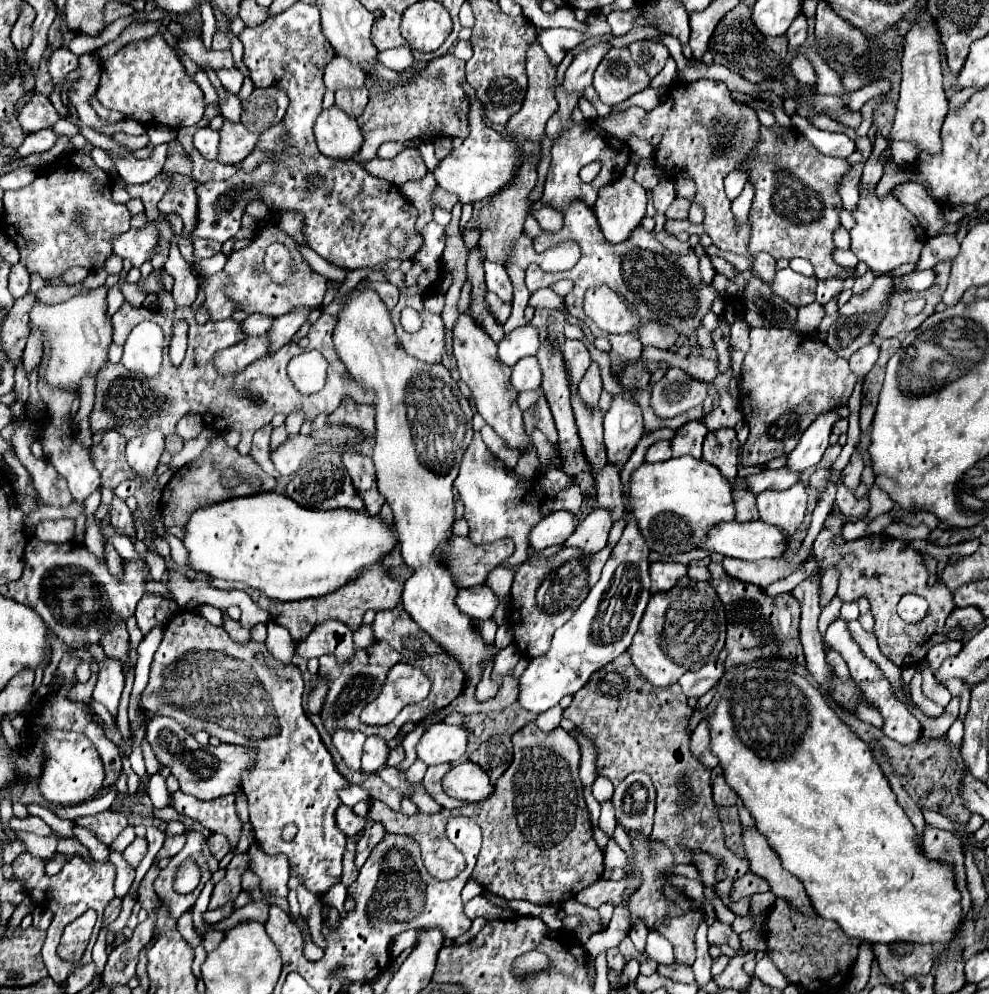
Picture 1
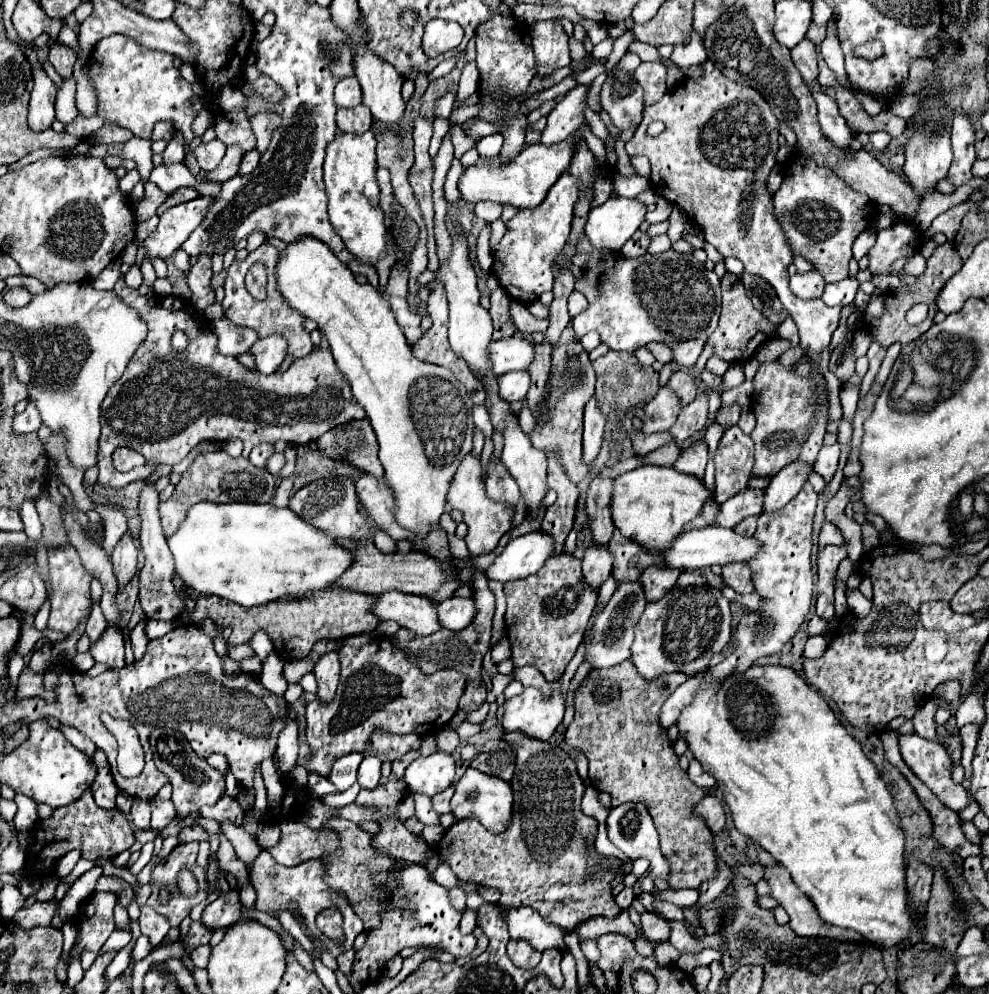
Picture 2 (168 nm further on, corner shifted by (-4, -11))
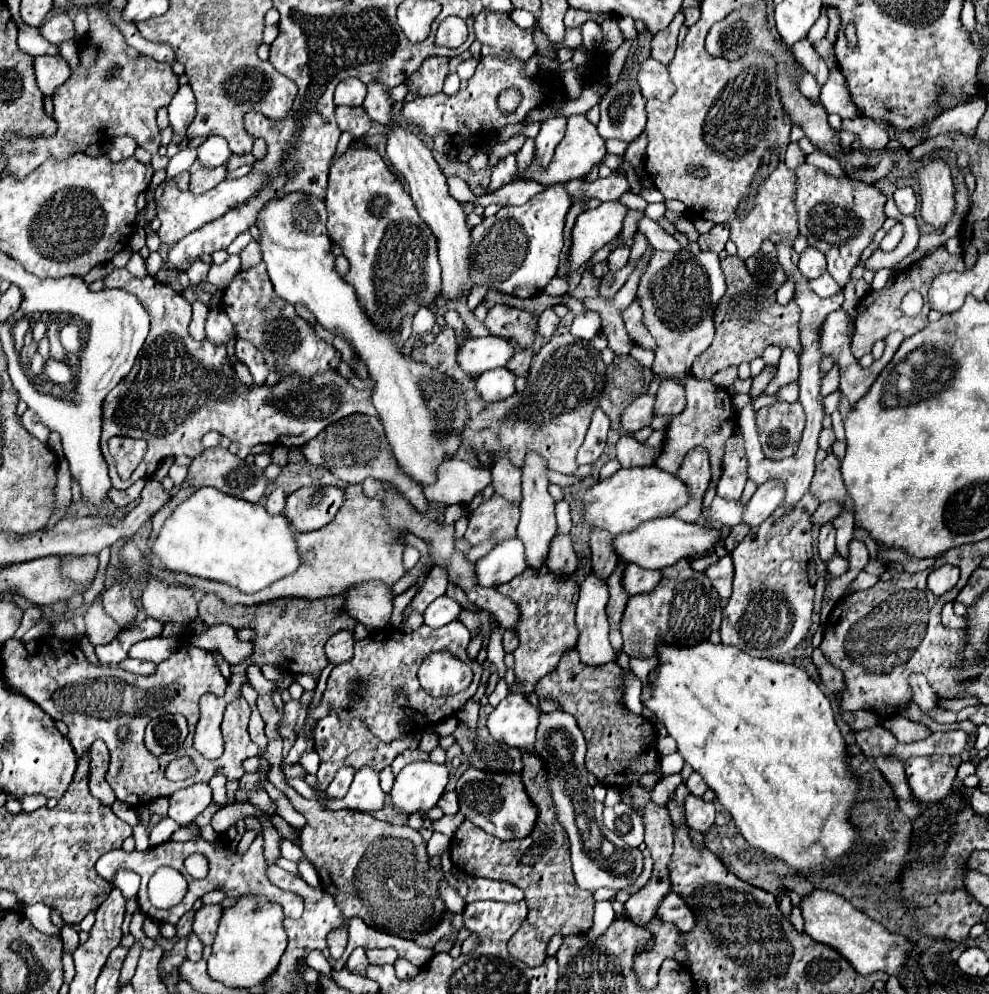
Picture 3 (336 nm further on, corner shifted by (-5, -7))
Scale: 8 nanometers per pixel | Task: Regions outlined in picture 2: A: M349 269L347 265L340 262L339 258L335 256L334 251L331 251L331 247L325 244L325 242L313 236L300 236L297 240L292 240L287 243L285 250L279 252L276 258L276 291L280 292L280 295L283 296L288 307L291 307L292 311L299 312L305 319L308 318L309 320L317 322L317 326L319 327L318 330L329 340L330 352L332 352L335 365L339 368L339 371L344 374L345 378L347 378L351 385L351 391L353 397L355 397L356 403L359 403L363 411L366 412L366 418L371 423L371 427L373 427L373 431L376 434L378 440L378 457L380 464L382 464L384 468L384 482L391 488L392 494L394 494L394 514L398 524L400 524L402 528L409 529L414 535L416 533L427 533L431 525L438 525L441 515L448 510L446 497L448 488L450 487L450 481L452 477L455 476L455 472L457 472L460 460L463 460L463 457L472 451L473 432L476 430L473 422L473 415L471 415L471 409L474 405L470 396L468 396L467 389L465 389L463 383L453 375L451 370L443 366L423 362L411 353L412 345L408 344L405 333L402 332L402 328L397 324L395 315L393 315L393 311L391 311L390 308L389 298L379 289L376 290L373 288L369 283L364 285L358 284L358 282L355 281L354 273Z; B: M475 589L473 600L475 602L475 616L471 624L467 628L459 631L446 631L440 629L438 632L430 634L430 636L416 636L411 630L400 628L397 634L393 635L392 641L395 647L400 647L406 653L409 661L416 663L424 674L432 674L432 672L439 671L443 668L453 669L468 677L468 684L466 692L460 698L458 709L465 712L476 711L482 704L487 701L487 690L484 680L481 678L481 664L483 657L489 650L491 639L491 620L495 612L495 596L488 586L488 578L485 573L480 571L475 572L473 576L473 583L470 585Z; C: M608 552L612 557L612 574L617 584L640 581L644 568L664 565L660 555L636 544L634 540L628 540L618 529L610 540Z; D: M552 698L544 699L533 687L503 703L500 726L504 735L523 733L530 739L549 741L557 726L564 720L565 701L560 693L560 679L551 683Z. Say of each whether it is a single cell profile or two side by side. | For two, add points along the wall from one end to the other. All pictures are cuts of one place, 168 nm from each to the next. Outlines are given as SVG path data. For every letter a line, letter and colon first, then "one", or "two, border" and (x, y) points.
A: one
B: one
C: one
D: one

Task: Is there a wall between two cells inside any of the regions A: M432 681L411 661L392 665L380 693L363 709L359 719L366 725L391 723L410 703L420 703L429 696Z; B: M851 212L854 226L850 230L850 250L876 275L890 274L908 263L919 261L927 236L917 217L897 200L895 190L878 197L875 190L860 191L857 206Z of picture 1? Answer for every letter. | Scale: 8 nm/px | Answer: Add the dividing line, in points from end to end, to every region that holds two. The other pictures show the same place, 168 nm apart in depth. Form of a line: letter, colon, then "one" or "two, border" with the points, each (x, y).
A: one
B: one

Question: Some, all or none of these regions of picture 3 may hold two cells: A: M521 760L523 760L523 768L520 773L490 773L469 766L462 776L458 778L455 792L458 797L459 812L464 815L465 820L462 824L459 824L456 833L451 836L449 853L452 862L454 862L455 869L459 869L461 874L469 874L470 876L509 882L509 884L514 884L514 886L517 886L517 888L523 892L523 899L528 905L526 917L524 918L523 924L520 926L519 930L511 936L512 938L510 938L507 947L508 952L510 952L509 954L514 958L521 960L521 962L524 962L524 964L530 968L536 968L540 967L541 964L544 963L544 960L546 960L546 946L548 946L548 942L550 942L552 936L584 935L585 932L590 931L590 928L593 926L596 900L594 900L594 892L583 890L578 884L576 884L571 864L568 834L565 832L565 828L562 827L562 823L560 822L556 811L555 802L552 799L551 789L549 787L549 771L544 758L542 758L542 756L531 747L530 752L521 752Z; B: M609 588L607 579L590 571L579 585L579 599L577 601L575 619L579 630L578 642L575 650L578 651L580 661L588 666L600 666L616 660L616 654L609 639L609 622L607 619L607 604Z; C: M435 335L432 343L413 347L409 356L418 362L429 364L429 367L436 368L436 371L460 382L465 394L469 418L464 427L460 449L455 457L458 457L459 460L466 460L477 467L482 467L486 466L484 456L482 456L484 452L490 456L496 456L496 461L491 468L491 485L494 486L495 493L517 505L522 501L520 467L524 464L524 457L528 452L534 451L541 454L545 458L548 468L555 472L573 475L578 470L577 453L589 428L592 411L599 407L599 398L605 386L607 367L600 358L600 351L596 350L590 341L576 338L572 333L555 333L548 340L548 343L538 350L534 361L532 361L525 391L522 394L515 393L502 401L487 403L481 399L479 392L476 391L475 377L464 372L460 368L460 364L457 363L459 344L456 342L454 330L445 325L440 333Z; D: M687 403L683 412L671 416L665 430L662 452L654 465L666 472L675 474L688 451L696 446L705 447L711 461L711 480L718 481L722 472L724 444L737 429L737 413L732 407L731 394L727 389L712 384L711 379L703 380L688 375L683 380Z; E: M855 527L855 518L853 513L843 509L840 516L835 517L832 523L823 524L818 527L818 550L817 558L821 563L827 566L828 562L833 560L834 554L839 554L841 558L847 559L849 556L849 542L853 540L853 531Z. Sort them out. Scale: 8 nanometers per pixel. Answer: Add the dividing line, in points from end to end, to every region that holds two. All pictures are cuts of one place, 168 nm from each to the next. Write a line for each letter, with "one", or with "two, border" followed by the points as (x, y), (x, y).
A: two, border (519, 773), (524, 791), (536, 810), (534, 827), (526, 836), (504, 840), (465, 819)
B: one
C: two, border (495, 455), (502, 453), (512, 464), (519, 467)
D: one
E: two, border (832, 523), (834, 545), (837, 552)

